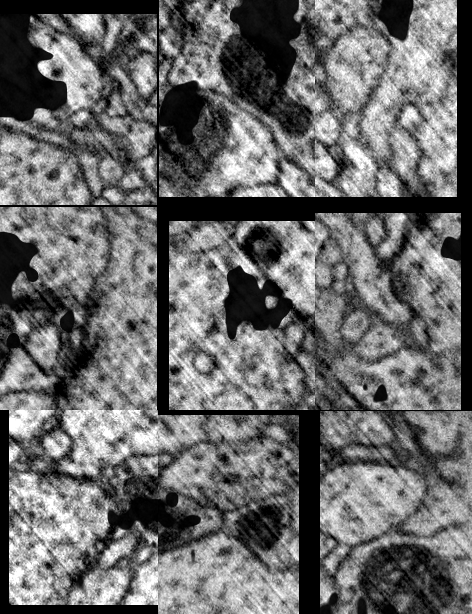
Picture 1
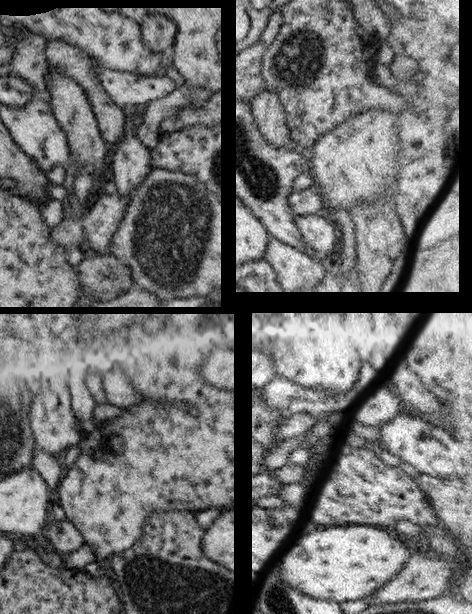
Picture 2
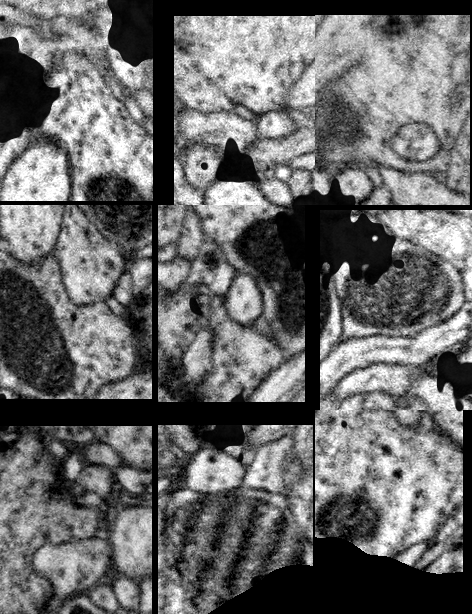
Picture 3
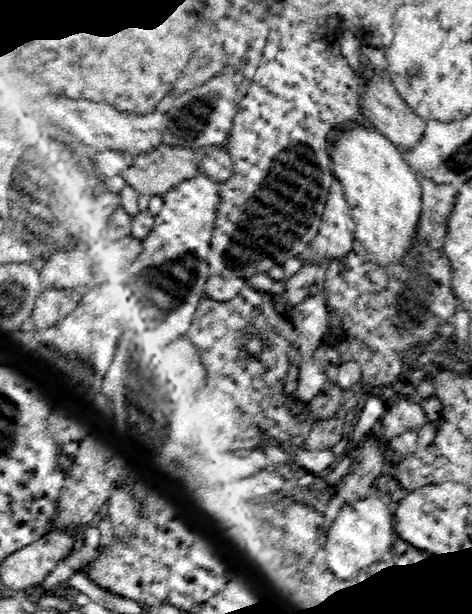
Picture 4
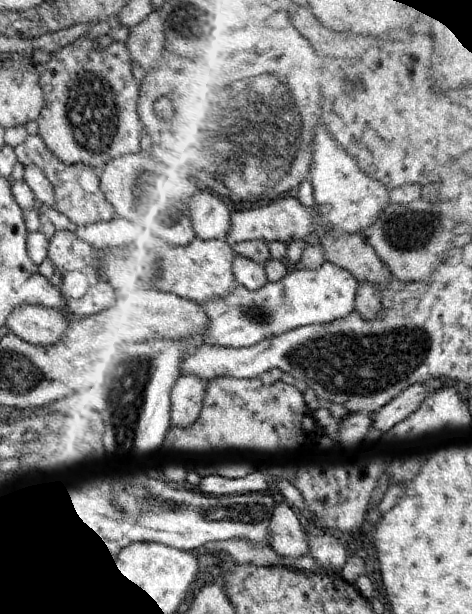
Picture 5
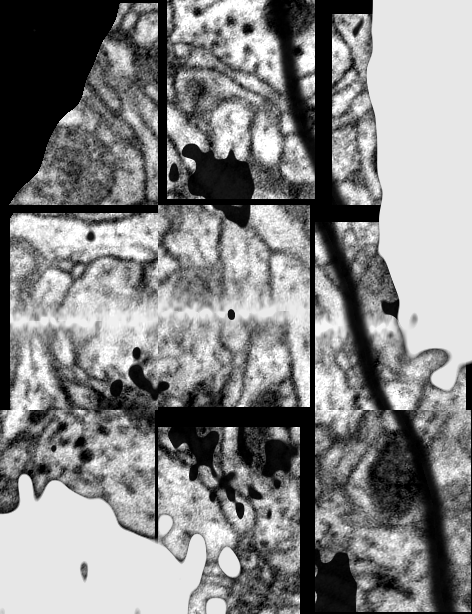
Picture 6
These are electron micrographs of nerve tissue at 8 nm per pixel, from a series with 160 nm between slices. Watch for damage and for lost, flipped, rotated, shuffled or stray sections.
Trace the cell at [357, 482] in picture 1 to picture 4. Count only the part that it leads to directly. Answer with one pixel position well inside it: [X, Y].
[385, 200]

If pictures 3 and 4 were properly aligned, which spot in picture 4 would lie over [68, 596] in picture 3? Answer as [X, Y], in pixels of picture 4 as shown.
[437, 536]

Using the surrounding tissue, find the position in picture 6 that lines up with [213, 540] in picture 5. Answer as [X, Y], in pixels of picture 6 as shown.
[17, 360]

